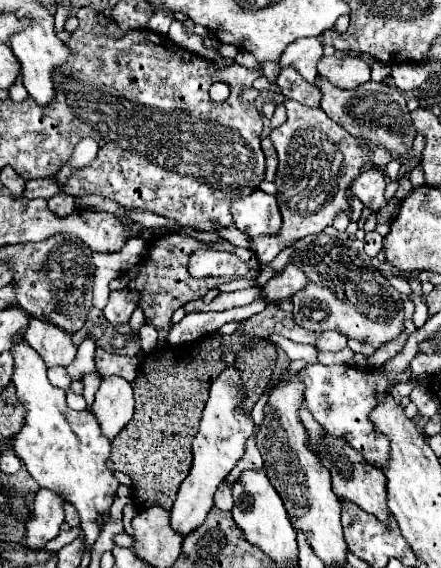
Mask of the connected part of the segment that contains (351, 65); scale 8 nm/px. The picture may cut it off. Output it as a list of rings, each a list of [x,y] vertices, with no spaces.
[[[322,56],[318,62],[318,74],[338,88],[352,90],[370,80],[370,66],[362,58]]]

